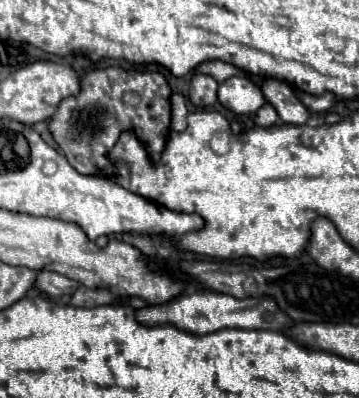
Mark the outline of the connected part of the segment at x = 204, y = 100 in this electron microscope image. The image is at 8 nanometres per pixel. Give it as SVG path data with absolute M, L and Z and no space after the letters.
M196 74L190 82L188 98L194 106L206 108L206 106L212 106L216 102L216 90L218 90L218 82L212 76Z

